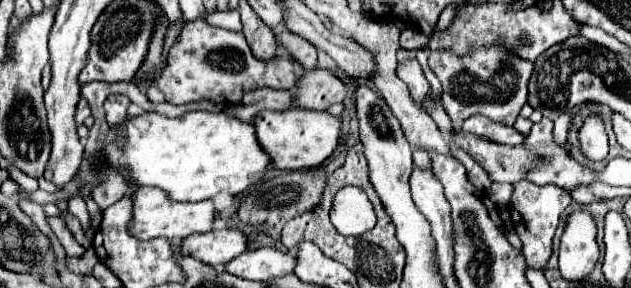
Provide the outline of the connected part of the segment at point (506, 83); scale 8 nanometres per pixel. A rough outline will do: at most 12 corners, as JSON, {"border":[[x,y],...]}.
{"border":[[505,45],[431,51],[453,123],[513,125],[533,61]]}

